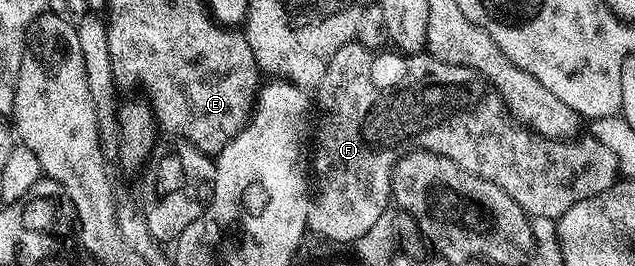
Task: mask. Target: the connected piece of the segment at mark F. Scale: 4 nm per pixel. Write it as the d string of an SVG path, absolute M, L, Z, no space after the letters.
M353 40L348 42L330 60L330 68L326 68L326 76L322 76L319 86L314 90L314 106L320 109L320 123L316 126L316 151L310 154L310 174L314 179L314 212L308 216L308 230L311 233L321 234L324 238L329 238L332 242L348 242L355 244L360 237L365 236L370 228L378 223L378 218L382 216L385 210L389 209L390 199L392 198L392 170L396 166L402 154L409 154L412 150L425 150L431 154L441 154L454 164L466 168L468 174L478 176L482 180L490 180L490 184L498 184L510 200L514 200L524 210L524 213L536 218L552 218L558 220L562 212L570 212L573 204L584 202L589 196L598 196L607 194L610 187L617 185L618 182L618 162L615 154L610 152L609 148L599 142L598 139L591 136L581 137L577 146L548 146L547 143L529 141L524 134L516 134L511 126L505 124L505 118L500 114L500 106L497 105L497 98L490 93L488 84L474 70L465 66L455 66L446 64L442 60L433 58L427 52L405 56L399 52L377 52L368 50L361 46L359 42Z

